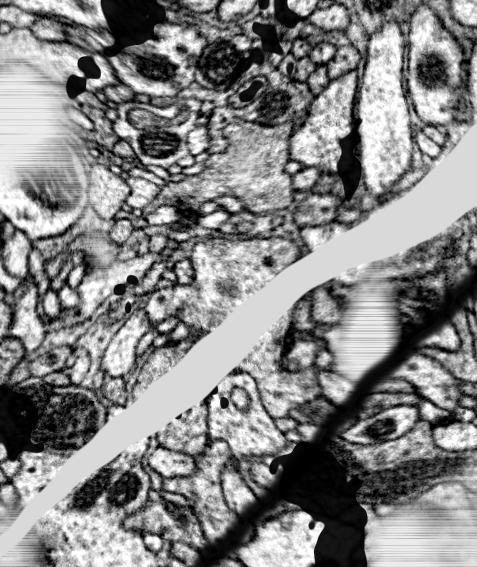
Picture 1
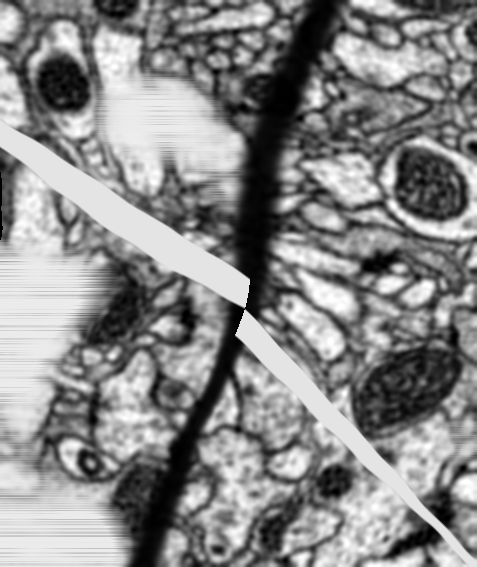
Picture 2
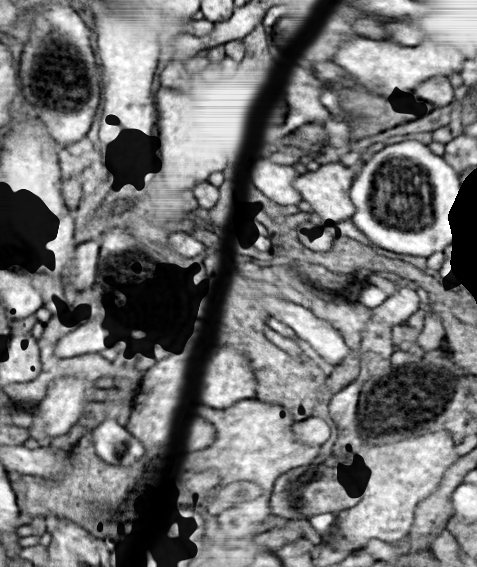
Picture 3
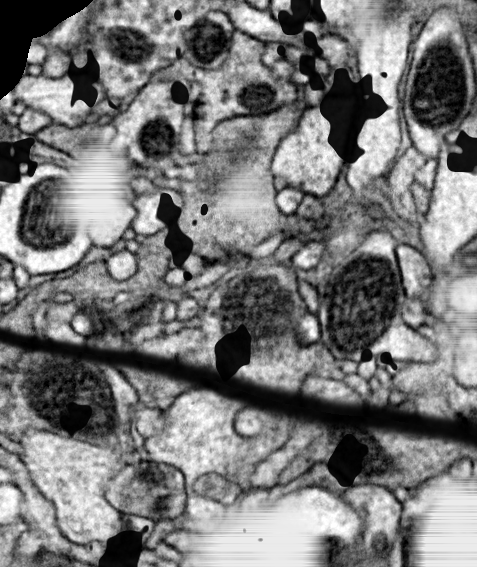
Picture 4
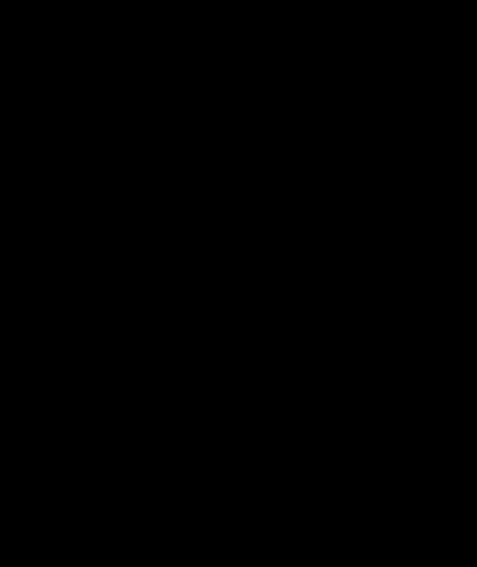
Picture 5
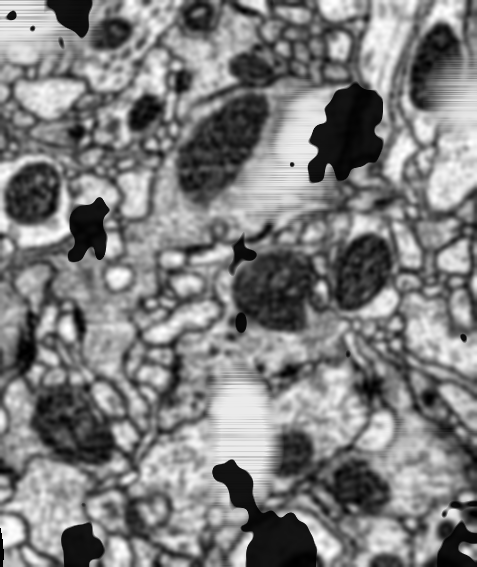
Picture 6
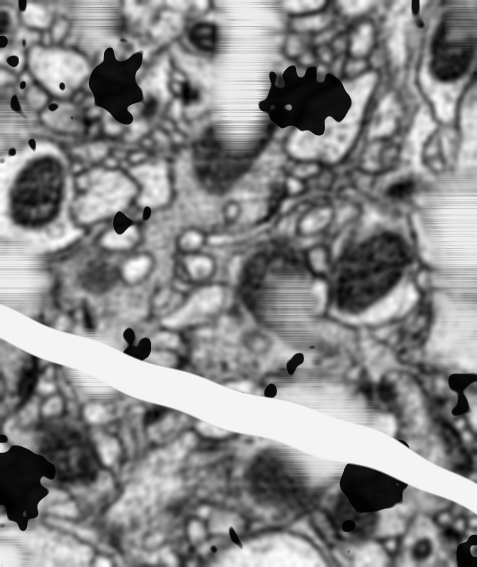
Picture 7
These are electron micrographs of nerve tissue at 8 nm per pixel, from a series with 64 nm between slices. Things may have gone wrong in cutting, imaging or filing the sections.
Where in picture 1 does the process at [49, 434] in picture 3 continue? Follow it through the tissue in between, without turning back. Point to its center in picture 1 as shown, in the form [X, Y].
[436, 384]

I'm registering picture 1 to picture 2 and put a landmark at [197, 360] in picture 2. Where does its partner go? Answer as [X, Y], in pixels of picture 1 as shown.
[281, 379]

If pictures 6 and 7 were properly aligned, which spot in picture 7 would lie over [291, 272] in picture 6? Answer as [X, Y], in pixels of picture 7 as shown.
[286, 265]

